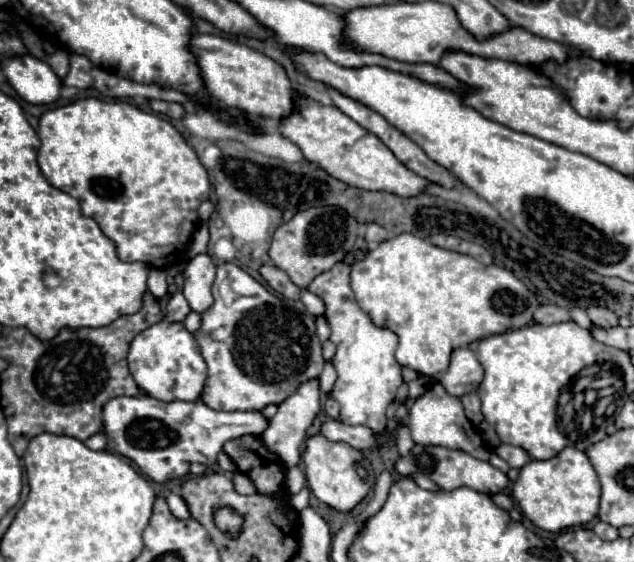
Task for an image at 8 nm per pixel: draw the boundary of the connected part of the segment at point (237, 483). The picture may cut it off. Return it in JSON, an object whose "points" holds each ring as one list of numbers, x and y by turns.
{"points":[[234,472,232,482,234,482,234,490,236,490,238,494,254,494,254,492,256,492,254,484,250,482,250,478,248,478,246,474,242,474,242,472]]}

